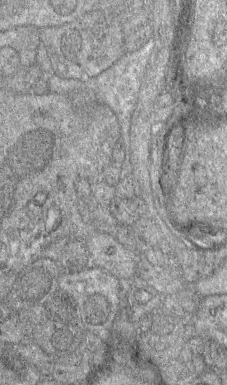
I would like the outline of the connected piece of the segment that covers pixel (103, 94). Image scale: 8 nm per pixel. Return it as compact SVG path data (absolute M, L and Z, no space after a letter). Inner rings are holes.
M151 37L141 48L133 52L125 52L113 65L111 65L109 68L102 71L99 75L92 77L89 80L67 79L55 75L52 71L51 61L49 59L49 55L44 44L40 43L37 49L36 64L40 67L44 76L49 76L48 91L68 95L73 91L79 89L90 89L95 93L98 102L104 103L105 105L110 107L115 113L120 126L120 137L125 147L125 158L123 163L121 164L122 176L123 174L131 174L131 116L137 104L139 90L153 48L154 40Z

